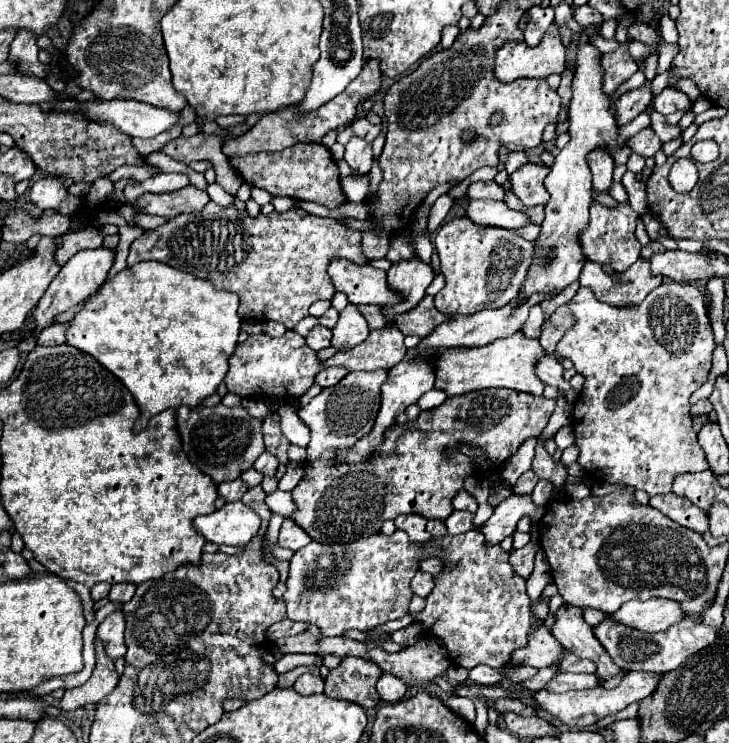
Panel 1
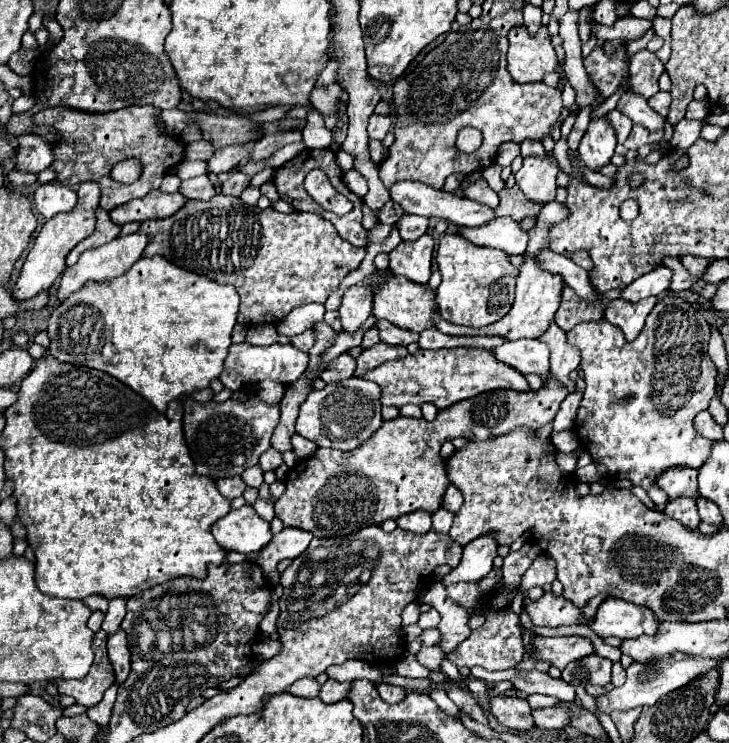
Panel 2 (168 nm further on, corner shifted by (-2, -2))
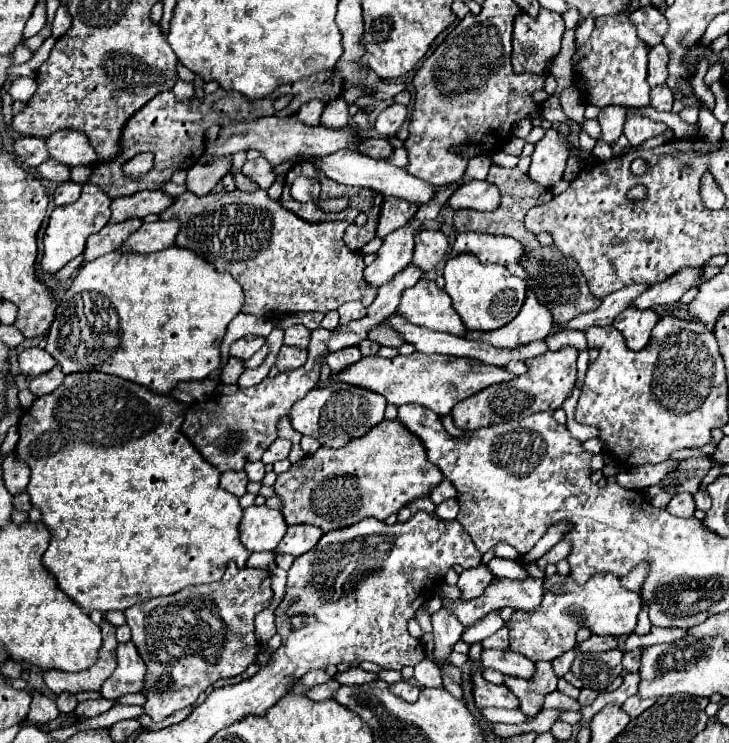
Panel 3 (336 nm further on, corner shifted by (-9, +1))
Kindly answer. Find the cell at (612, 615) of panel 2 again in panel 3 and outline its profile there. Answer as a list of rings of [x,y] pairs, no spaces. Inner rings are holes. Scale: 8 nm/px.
[[[552,575],[544,579],[544,601],[542,605],[528,613],[516,611],[512,619],[506,623],[510,629],[510,649],[522,653],[530,661],[552,661],[562,653],[574,649],[576,631],[580,627],[590,627],[594,635],[630,635],[638,623],[638,615],[642,611],[640,593],[632,593],[622,589],[620,579],[614,575],[596,575],[584,587],[576,585],[574,579]]]

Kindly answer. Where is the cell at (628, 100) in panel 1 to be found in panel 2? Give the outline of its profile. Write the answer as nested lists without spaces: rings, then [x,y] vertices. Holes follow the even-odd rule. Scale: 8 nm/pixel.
[[[647,48],[639,50],[631,56],[631,90],[637,90],[637,94],[643,94],[645,98],[651,98],[655,92],[659,92],[659,76],[665,72],[663,62],[649,52]]]

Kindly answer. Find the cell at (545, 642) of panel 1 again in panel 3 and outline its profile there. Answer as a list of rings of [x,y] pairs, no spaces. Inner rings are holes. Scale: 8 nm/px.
[[[592,635],[586,641],[578,643],[578,651],[610,651],[616,649],[618,643],[614,637],[600,637],[600,635]]]

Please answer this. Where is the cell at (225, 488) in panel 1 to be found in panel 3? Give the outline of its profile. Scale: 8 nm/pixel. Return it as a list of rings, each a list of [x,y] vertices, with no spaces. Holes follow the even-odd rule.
[[[224,471],[222,479],[220,479],[220,485],[226,491],[234,493],[236,497],[242,497],[246,493],[246,485],[248,485],[246,471]]]

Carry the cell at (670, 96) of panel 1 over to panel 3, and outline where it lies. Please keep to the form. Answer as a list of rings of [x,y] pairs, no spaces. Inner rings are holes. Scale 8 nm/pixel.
[[[660,85],[650,91],[650,101],[656,111],[672,111],[674,97],[672,97],[672,91],[668,89],[668,85]]]

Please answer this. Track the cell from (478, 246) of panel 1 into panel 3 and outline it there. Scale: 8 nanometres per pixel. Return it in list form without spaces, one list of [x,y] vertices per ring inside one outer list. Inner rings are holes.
[[[456,255],[446,261],[444,265],[444,291],[452,297],[454,309],[462,317],[468,329],[490,331],[510,323],[526,297],[524,281],[510,275],[504,265],[484,265],[476,259],[476,255]]]

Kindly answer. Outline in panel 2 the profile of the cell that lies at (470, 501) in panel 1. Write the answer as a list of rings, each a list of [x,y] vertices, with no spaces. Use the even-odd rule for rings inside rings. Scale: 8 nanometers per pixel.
[[[449,484],[447,490],[445,490],[445,494],[443,494],[443,502],[441,502],[441,506],[447,508],[447,510],[451,510],[451,512],[457,512],[457,510],[461,508],[461,502],[463,502],[461,492],[455,490],[453,484]]]

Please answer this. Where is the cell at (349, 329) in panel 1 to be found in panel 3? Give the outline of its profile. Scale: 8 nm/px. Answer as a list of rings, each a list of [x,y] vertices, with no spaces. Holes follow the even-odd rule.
[[[410,221],[386,235],[376,261],[364,269],[364,281],[370,287],[382,287],[384,283],[388,283],[388,279],[392,279],[392,275],[398,275],[400,271],[404,271],[404,267],[410,265],[414,251],[414,233],[420,225],[422,221]]]

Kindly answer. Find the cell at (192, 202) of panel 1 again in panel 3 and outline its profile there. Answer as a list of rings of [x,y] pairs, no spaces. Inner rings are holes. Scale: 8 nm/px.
[[[140,191],[130,197],[120,197],[112,201],[110,223],[122,223],[128,219],[144,219],[148,213],[162,213],[174,203],[174,197],[164,191]]]

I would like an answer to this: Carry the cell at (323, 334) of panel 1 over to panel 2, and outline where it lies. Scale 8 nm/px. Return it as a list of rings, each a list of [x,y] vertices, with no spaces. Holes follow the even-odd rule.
[[[305,330],[303,334],[291,336],[291,346],[299,348],[299,350],[303,350],[303,352],[309,352],[313,344],[315,344],[315,336],[313,336],[313,330]]]

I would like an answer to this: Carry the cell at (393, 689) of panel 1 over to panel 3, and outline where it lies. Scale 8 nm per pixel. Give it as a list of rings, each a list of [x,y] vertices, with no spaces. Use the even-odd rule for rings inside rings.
[[[400,681],[400,683],[392,683],[390,685],[390,691],[398,697],[402,697],[404,701],[410,701],[414,703],[418,699],[418,693],[420,693],[420,687],[418,685],[412,685],[410,681]]]

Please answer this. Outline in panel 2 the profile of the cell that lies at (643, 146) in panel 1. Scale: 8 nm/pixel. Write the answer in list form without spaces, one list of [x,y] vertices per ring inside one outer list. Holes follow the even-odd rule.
[[[633,124],[631,134],[629,134],[629,138],[625,140],[625,148],[627,148],[627,150],[637,150],[637,148],[639,148],[639,146],[643,146],[643,144],[649,144],[649,142],[659,142],[661,138],[663,138],[663,130],[649,132],[649,130],[645,130],[643,126]]]

